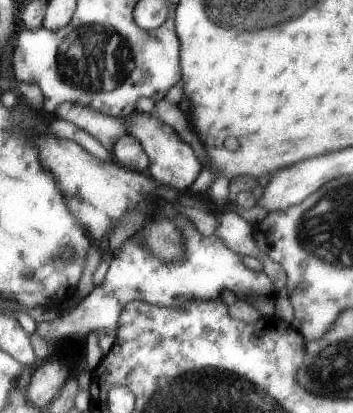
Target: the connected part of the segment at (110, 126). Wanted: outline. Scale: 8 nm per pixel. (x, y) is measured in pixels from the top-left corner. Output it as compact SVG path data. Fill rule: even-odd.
M63 102L55 108L54 116L68 120L94 136L111 153L117 140L127 132L127 118L105 115L84 103Z

